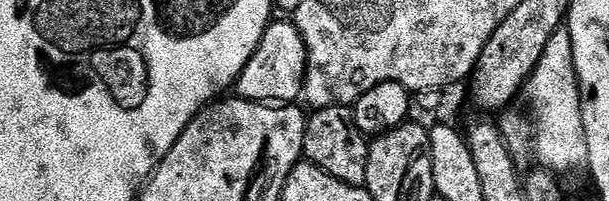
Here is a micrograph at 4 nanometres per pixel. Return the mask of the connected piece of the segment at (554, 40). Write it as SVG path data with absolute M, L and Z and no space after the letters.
M567 25L552 35L525 86L532 95L529 107L535 120L534 156L544 170L571 173L588 166L586 130L583 129L581 87L574 65L574 45Z

